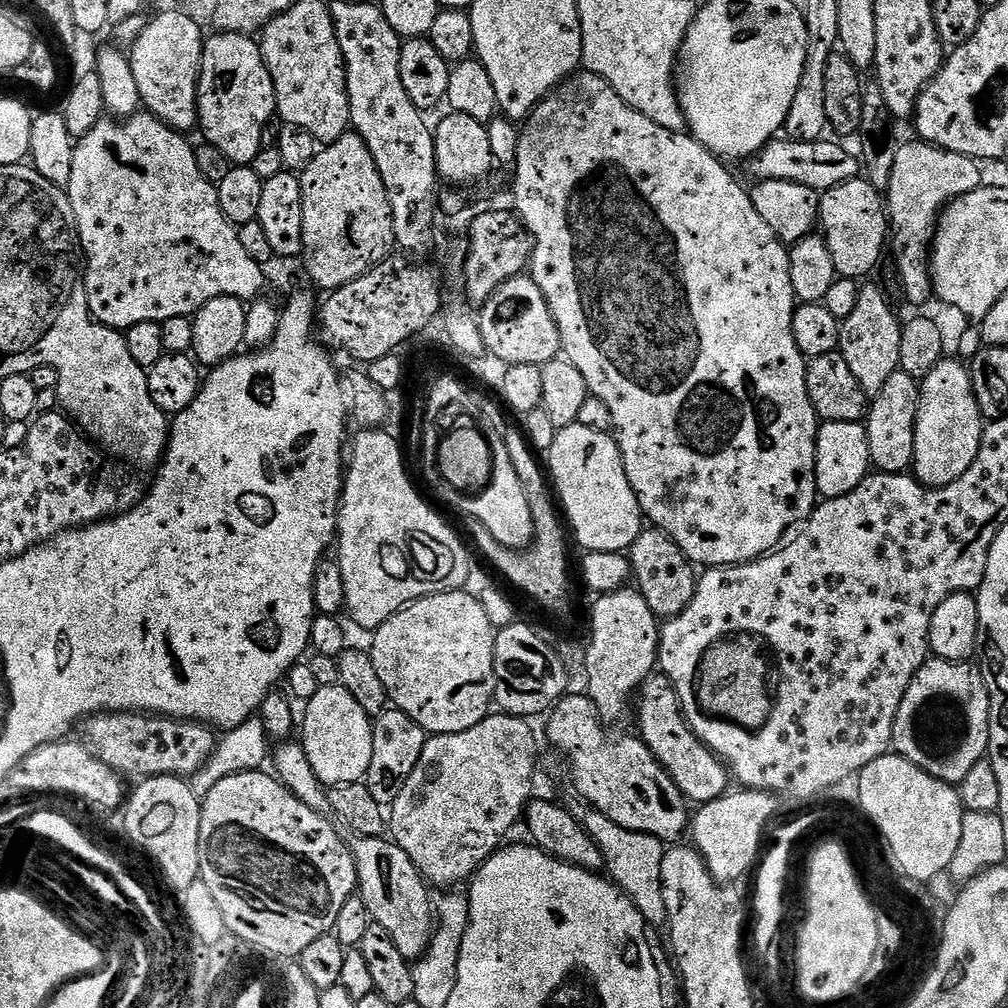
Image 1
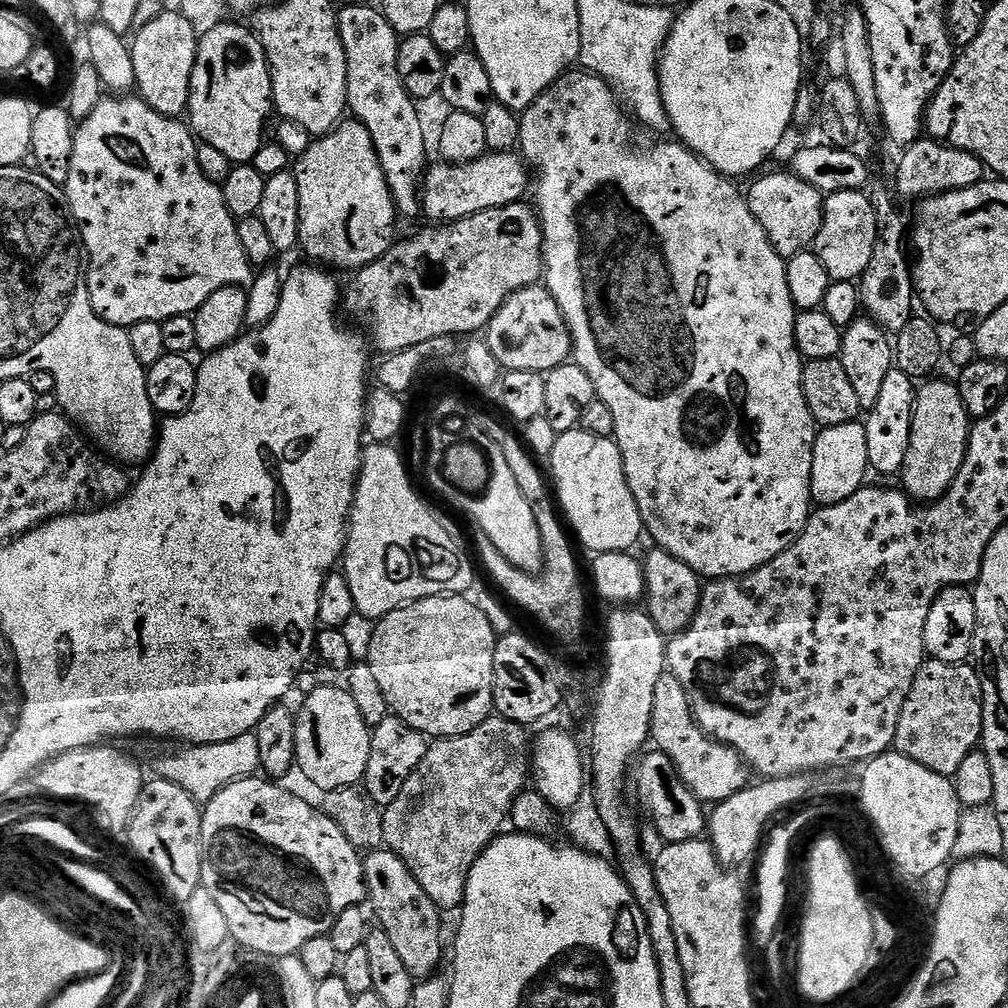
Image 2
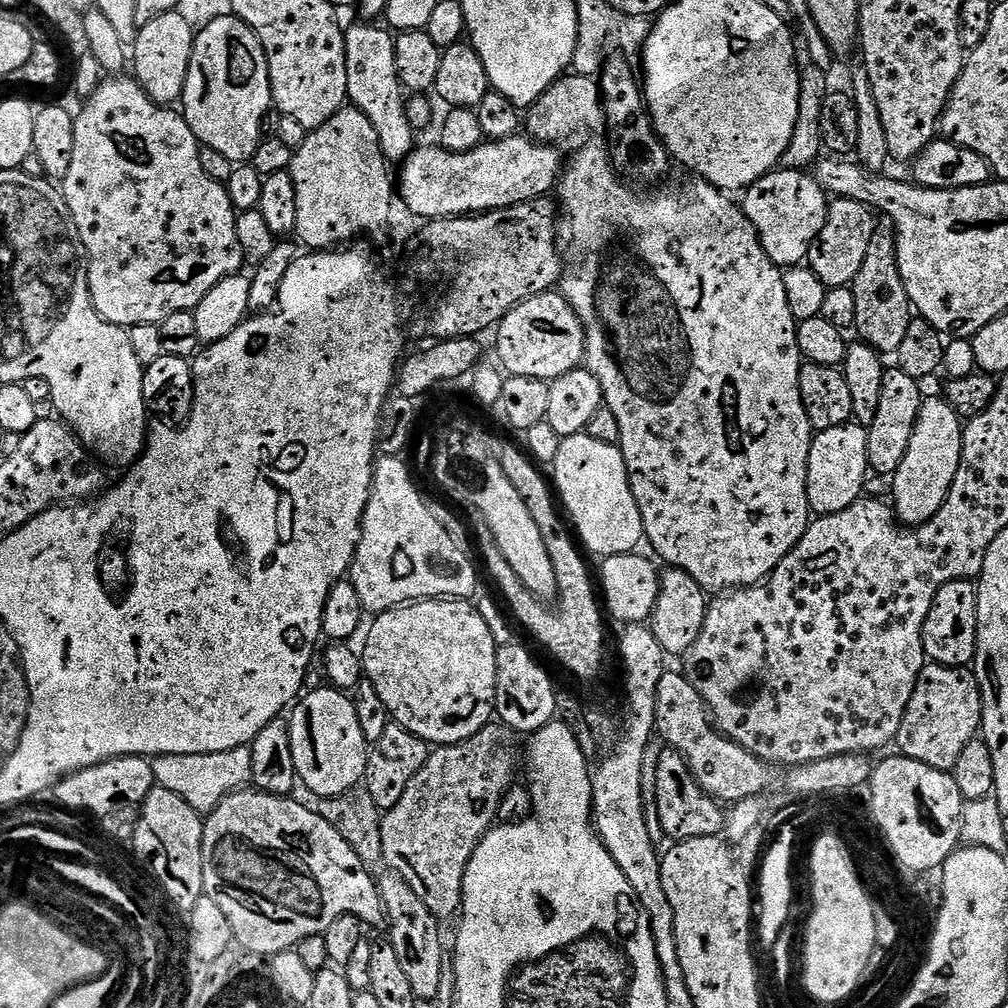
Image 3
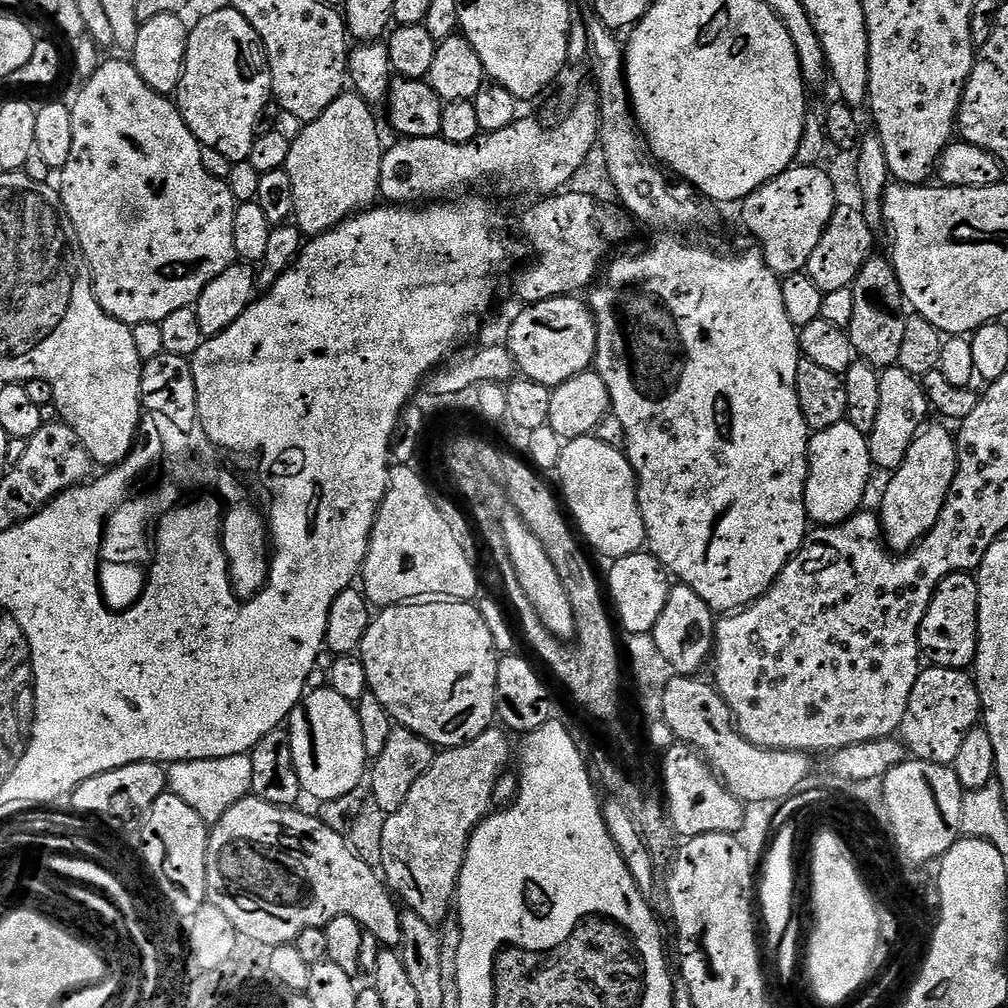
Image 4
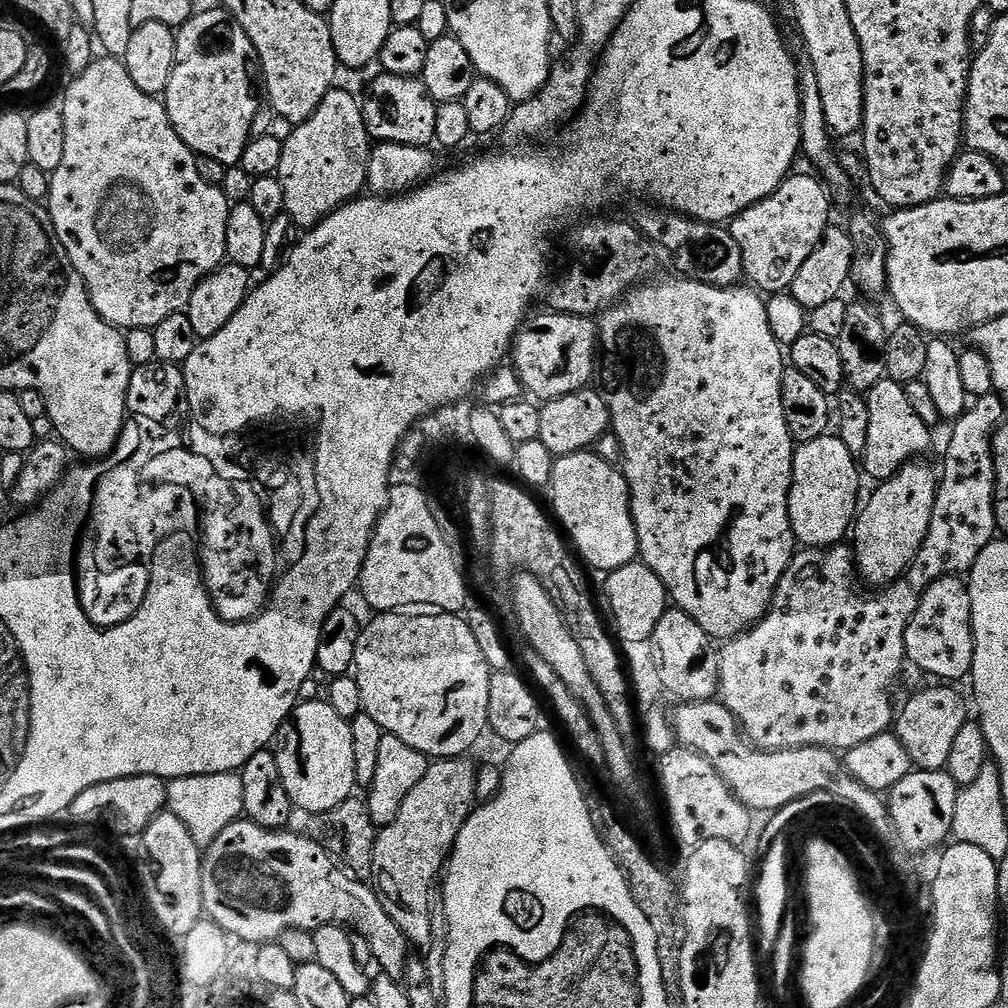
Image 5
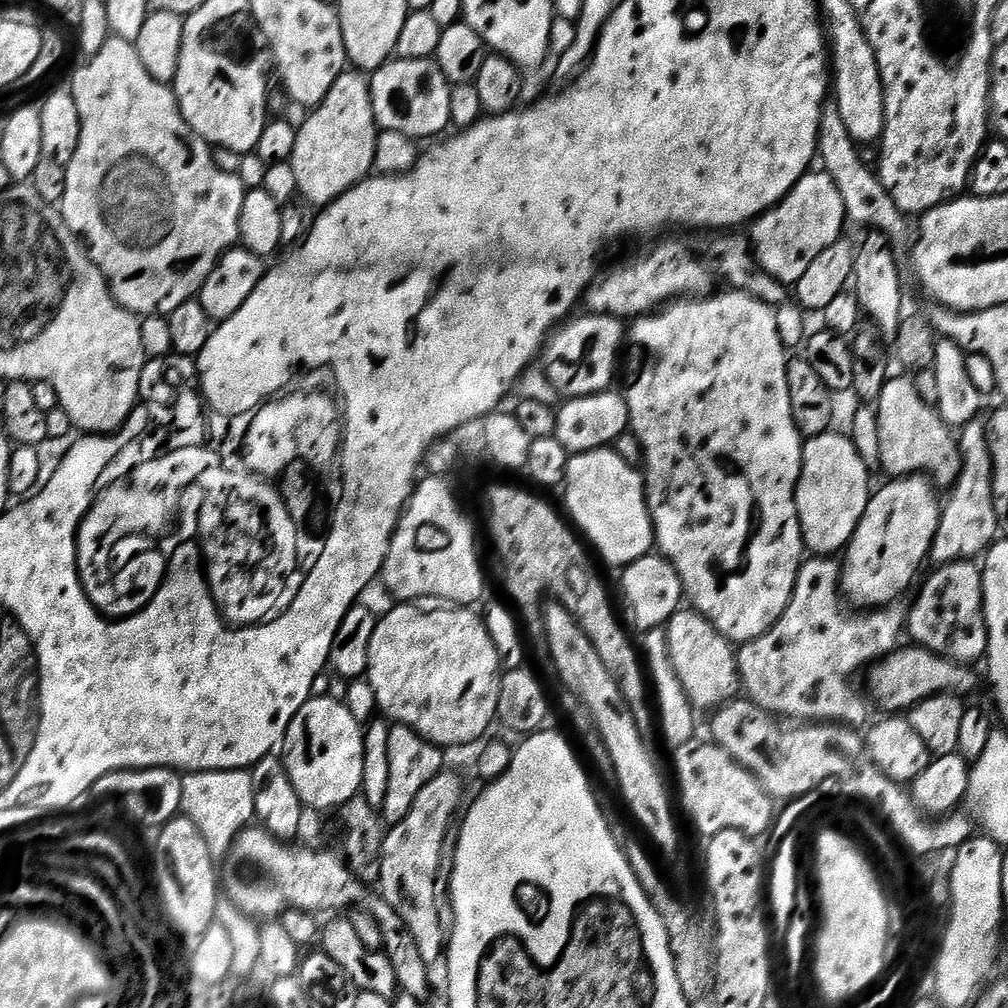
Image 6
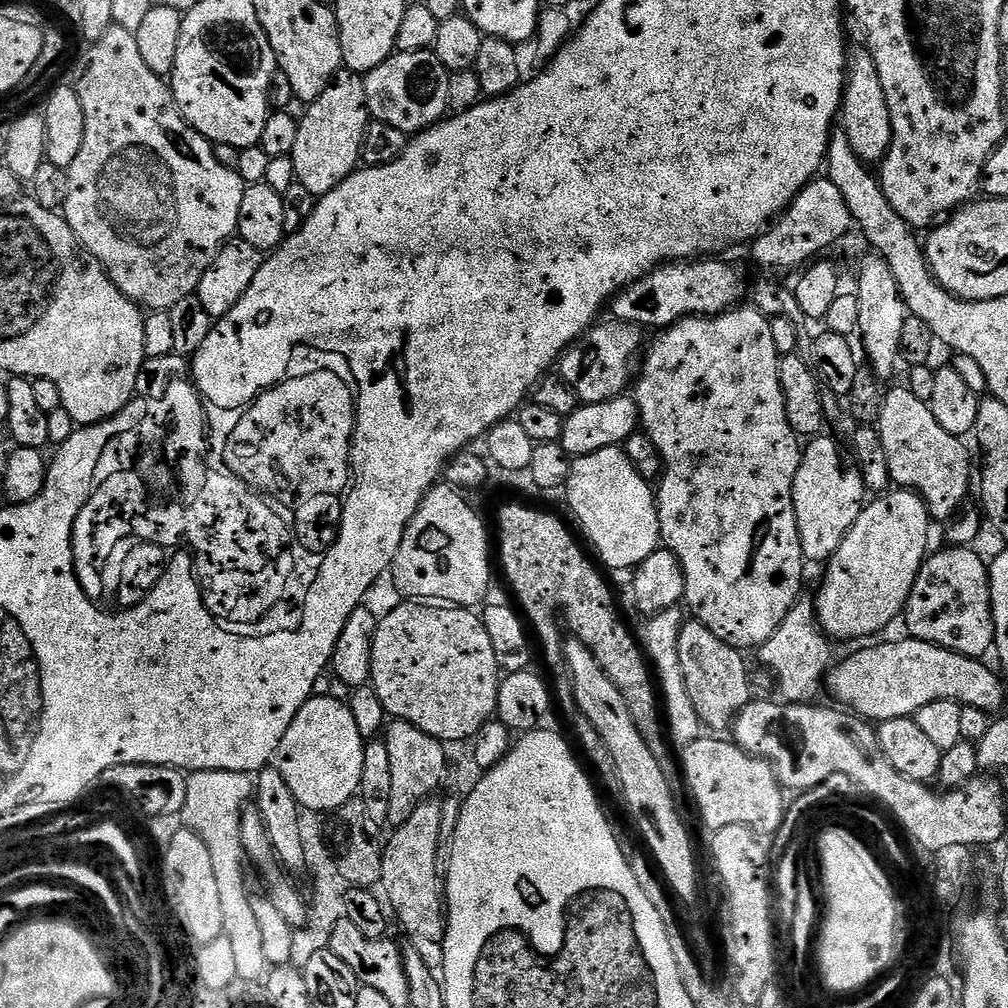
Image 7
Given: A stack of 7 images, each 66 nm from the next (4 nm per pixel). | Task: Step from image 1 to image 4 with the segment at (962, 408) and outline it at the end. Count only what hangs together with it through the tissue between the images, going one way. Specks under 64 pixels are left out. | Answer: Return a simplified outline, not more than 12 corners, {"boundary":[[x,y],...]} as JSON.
{"boundary":[[928,422],[891,473],[885,537],[925,536],[956,477],[956,442]]}

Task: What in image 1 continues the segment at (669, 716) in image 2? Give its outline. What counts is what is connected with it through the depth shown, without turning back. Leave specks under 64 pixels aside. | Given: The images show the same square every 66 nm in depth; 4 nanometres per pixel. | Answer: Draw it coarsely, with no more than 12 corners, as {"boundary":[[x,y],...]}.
{"boundary":[[662,674],[638,693],[638,735],[699,806],[730,788]]}

